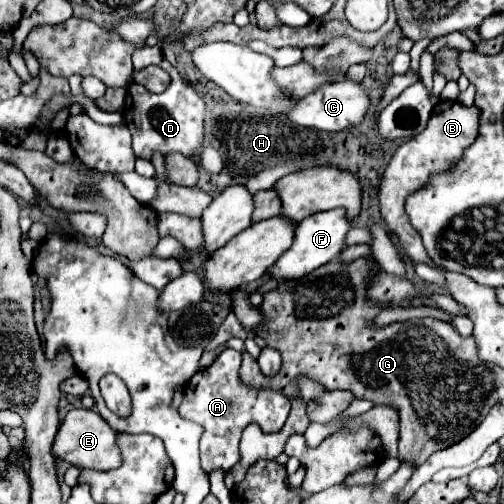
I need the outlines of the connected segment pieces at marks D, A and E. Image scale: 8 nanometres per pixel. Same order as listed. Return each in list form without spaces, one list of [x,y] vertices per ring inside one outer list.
[[[158,45],[154,47],[142,47],[136,49],[132,55],[134,69],[144,69],[148,65],[158,65],[170,75],[170,85],[162,93],[150,93],[142,85],[130,85],[126,93],[126,109],[122,109],[124,125],[132,133],[134,141],[134,153],[138,157],[150,159],[154,149],[158,149],[162,155],[170,151],[178,151],[184,157],[198,157],[198,151],[202,147],[204,139],[204,99],[194,91],[194,87],[180,77],[180,73],[166,61],[162,49]]]
[[[224,349],[218,359],[198,371],[184,387],[184,397],[178,407],[178,413],[182,419],[196,421],[204,427],[204,435],[200,439],[200,457],[202,467],[212,473],[216,469],[230,471],[236,463],[240,463],[240,439],[242,431],[250,423],[258,423],[264,433],[278,433],[286,417],[290,413],[290,401],[282,393],[264,391],[264,389],[252,389],[244,385],[238,377],[242,355],[234,349]]]
[[[72,409],[68,411],[68,415],[64,417],[62,427],[56,433],[54,439],[54,447],[52,453],[78,467],[78,469],[94,469],[94,471],[110,471],[120,467],[122,457],[120,457],[120,449],[116,445],[116,431],[112,427],[108,427],[108,423],[94,413],[92,409]]]

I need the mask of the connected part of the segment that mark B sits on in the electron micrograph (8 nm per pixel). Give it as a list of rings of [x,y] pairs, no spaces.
[[[440,101],[432,111],[432,117],[430,117],[426,129],[420,135],[412,137],[410,141],[402,143],[398,147],[398,151],[390,159],[384,175],[380,177],[378,205],[380,205],[382,219],[386,221],[388,231],[398,237],[398,243],[402,245],[402,251],[406,253],[406,257],[410,257],[414,263],[434,265],[422,245],[420,233],[408,223],[408,215],[404,211],[404,201],[410,193],[414,193],[422,185],[426,185],[428,177],[434,171],[448,169],[448,165],[452,165],[456,159],[462,157],[464,147],[472,145],[472,141],[478,133],[478,117],[480,117],[480,111],[476,107],[462,107],[458,101]]]

